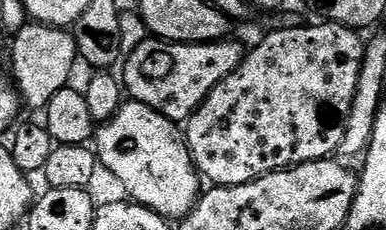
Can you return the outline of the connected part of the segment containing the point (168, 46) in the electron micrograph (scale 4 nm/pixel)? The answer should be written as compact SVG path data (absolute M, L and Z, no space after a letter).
M148 39L122 62L121 84L132 101L145 103L153 111L176 123L185 123L197 107L243 61L245 49L235 39L224 39L200 45L178 45L172 41Z

